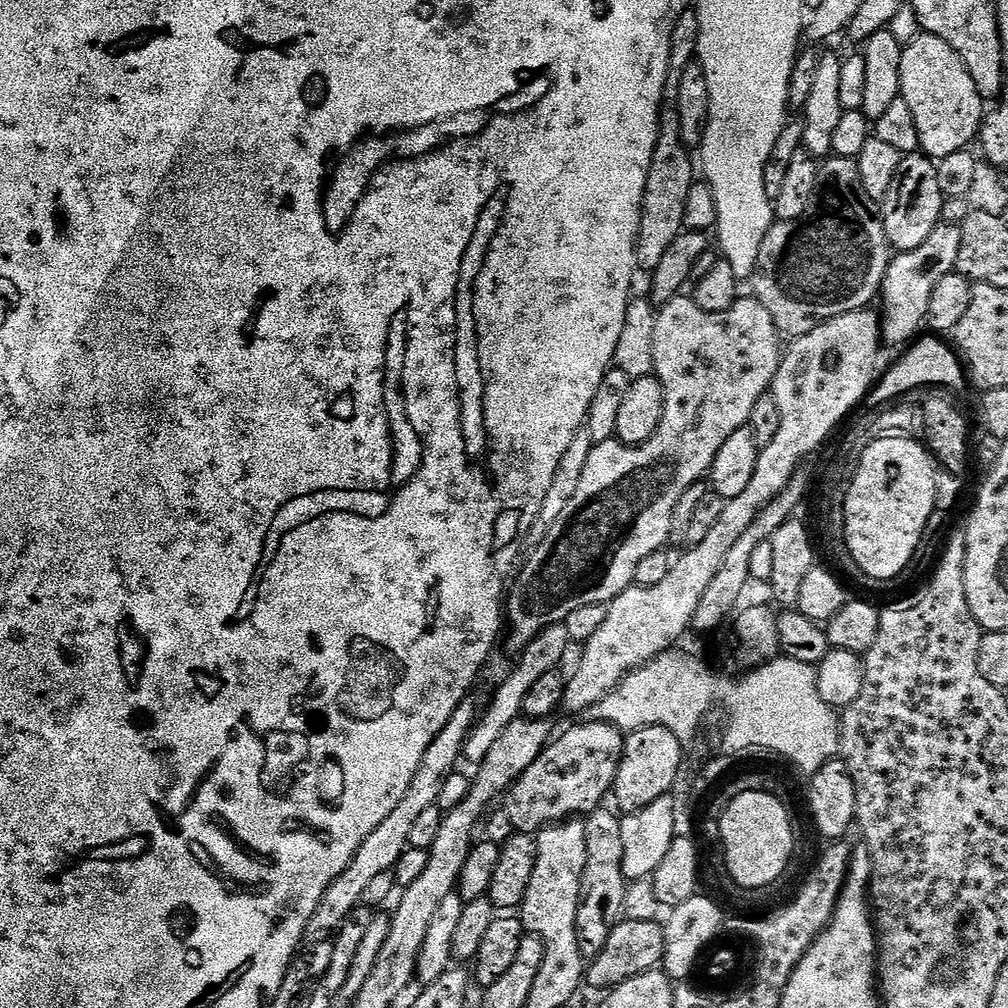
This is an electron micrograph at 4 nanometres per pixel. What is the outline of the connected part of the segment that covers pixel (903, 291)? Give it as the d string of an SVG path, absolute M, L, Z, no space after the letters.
M942 222L932 231L930 238L926 238L926 242L918 246L918 250L893 255L884 275L882 289L884 312L882 311L880 330L887 343L889 340L892 344L907 345L917 335L915 332L920 327L922 329L925 327L930 294L934 294L934 286L938 286L938 282L942 282L942 278L946 278L946 274L950 274L955 269L961 246L960 225Z

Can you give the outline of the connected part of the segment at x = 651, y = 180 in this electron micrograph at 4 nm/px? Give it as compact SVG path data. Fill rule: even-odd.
M668 106L660 114L660 133L654 146L650 170L646 178L646 190L640 207L640 229L636 239L636 267L651 270L662 262L662 254L685 231L684 211L686 194L690 194L694 183L692 177L692 160L688 157L689 149L680 136L680 119L675 107Z

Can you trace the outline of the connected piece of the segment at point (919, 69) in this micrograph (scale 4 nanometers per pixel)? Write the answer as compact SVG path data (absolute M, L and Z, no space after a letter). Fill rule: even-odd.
M921 34L903 45L902 70L900 71L900 94L914 113L914 122L918 125L920 152L939 162L950 154L958 154L969 147L968 144L980 135L980 126L986 115L986 101L978 94L978 86L974 86L974 78L970 78L970 70L958 58L958 54L942 38Z

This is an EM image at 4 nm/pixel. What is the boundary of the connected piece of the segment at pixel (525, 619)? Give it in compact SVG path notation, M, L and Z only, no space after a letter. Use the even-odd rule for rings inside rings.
M684 294L676 296L670 303L663 305L656 312L653 366L654 375L659 380L664 391L664 409L662 410L662 418L660 419L658 430L644 444L633 446L610 439L593 447L592 452L586 458L586 470L582 470L582 478L578 478L578 490L574 490L574 496L570 498L570 502L566 502L566 508L562 510L562 514L558 514L558 522L554 522L554 526L550 526L546 538L542 538L542 542L538 542L531 549L532 553L529 554L528 561L524 564L524 569L521 572L519 569L515 573L514 579L507 589L506 636L508 632L508 644L516 654L520 654L544 628L548 628L552 624L563 624L564 619L570 614L570 610L578 610L578 606L590 606L591 604L609 605L614 598L618 598L618 594L622 594L627 588L631 588L636 584L638 562L642 562L642 558L646 558L646 554L654 554L661 551L665 547L664 543L670 540L672 536L672 515L674 514L674 506L678 506L680 495L683 494L685 488L697 483L701 479L700 475L703 477L709 471L715 460L715 455L722 448L722 444L727 442L727 439L735 431L749 423L754 404L766 395L772 379L776 377L776 371L780 368L782 359L781 337L777 333L770 314L766 314L766 310L762 307L759 300L755 298L749 298L749 300L740 298L737 299L734 306L730 306L730 310L725 312L707 312L696 305L695 299L688 297L687 300L686 297L687 295Z

